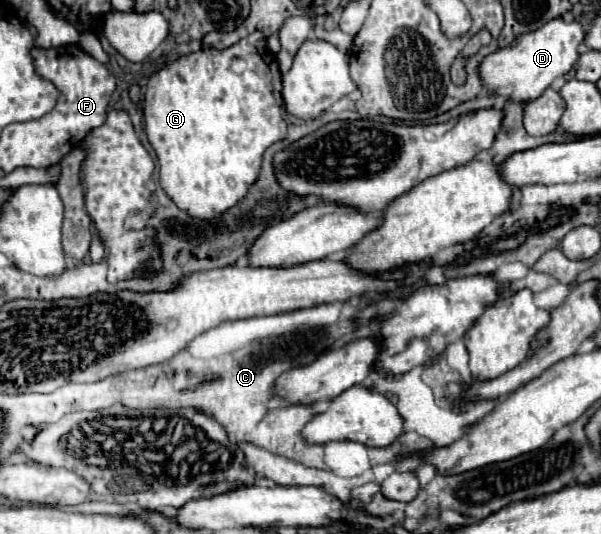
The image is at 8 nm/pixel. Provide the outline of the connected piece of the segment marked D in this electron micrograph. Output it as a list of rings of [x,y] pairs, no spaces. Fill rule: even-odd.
[[[561,17],[559,19],[551,19],[549,23],[545,23],[543,27],[539,27],[537,31],[531,31],[531,33],[525,33],[525,35],[519,35],[509,47],[505,49],[499,49],[495,51],[493,55],[487,55],[481,63],[481,81],[485,83],[485,89],[489,93],[497,93],[497,95],[505,95],[513,101],[519,101],[519,103],[527,103],[527,101],[533,101],[537,99],[557,77],[563,77],[565,73],[571,71],[571,67],[579,61],[579,51],[583,49],[583,41],[585,41],[585,31],[581,27],[581,23],[577,21],[563,21]]]

